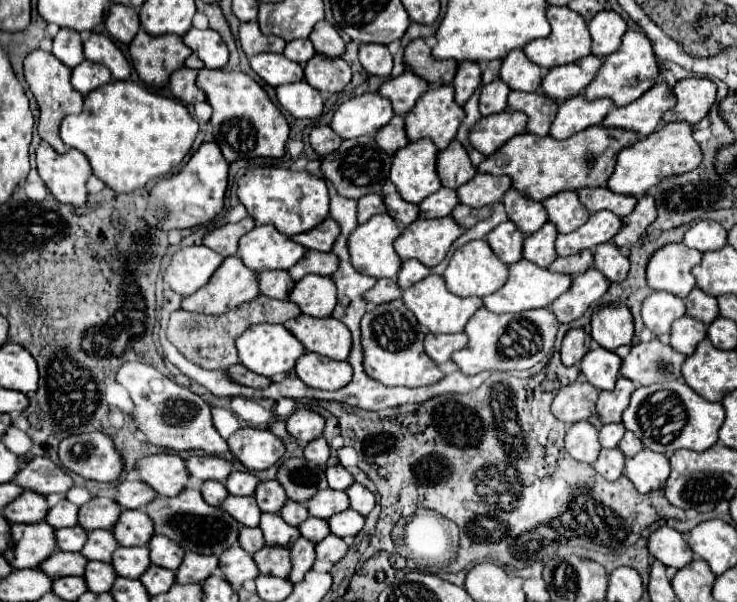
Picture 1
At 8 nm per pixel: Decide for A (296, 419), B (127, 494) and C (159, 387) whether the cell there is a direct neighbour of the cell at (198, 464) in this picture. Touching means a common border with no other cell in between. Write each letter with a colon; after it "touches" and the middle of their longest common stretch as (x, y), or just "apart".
A: apart
B: apart
C: touches (212, 454)

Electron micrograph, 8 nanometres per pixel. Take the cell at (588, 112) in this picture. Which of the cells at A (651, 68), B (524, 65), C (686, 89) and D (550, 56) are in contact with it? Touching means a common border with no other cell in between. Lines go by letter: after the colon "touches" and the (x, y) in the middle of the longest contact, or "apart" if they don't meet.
A: touches (598, 97)
B: apart
C: apart
D: apart

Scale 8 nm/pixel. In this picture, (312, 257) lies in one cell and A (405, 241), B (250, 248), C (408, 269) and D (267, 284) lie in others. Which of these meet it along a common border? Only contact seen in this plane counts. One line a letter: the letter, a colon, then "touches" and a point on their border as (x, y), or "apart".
A: apart
B: touches (297, 261)
C: apart
D: touches (291, 276)

